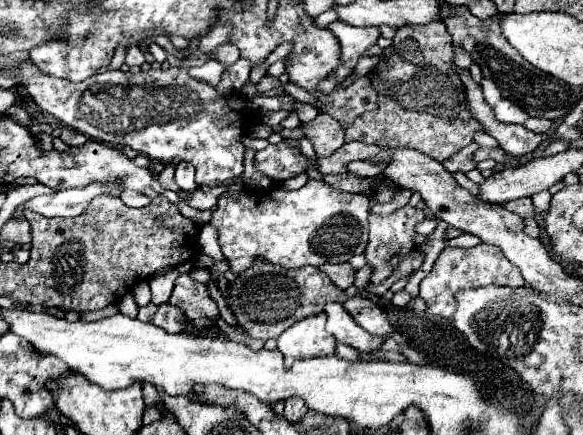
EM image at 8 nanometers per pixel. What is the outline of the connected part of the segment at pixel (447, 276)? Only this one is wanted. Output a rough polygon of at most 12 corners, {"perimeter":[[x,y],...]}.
{"perimeter":[[495,246],[443,248],[420,283],[427,312],[451,318],[453,294],[523,276]]}

